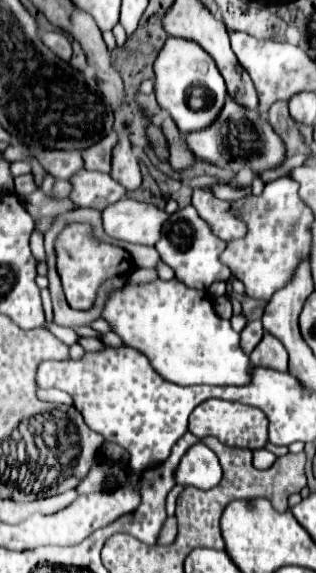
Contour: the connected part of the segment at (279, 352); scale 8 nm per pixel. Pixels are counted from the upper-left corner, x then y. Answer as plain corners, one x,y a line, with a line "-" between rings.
265,333
261,343
255,347
255,351
250,354
251,364
253,366
275,369
281,372
288,370
288,353
283,349
283,343

